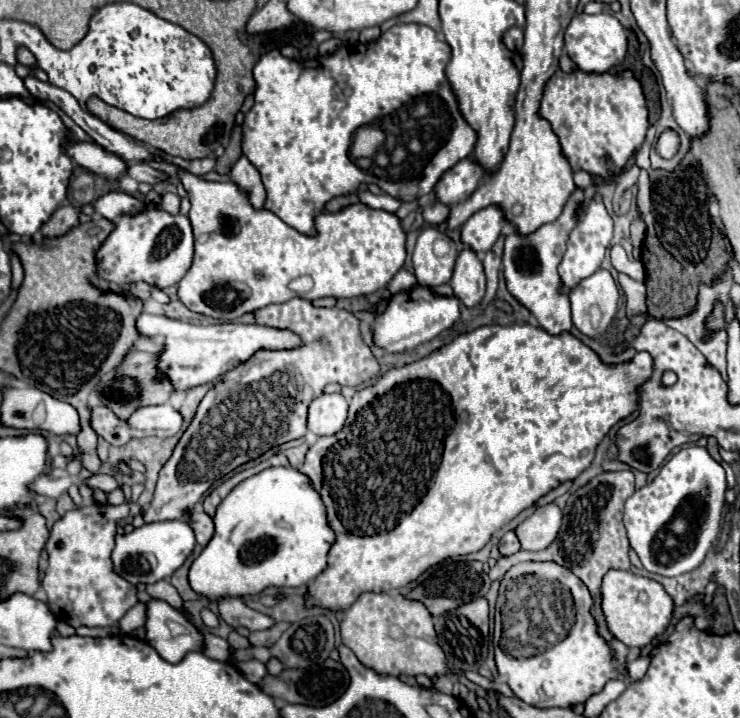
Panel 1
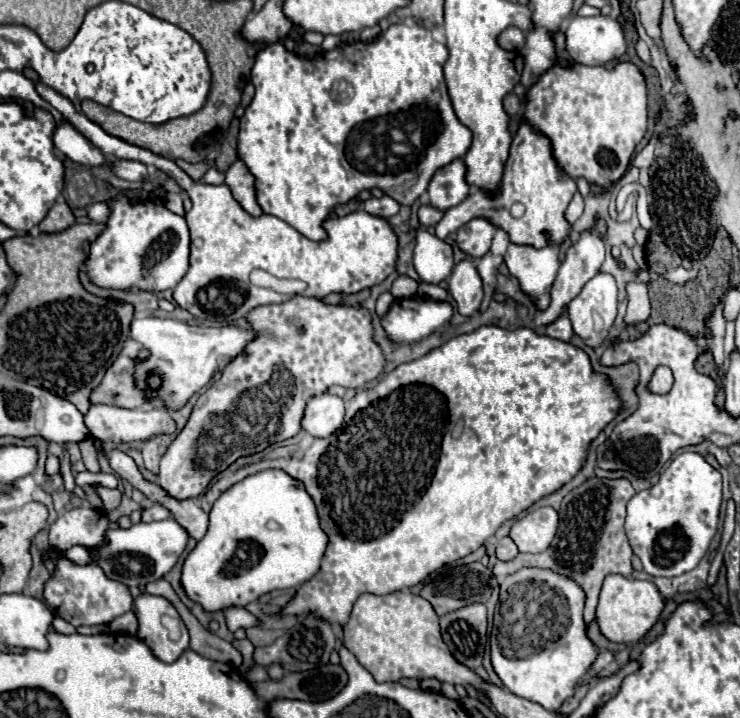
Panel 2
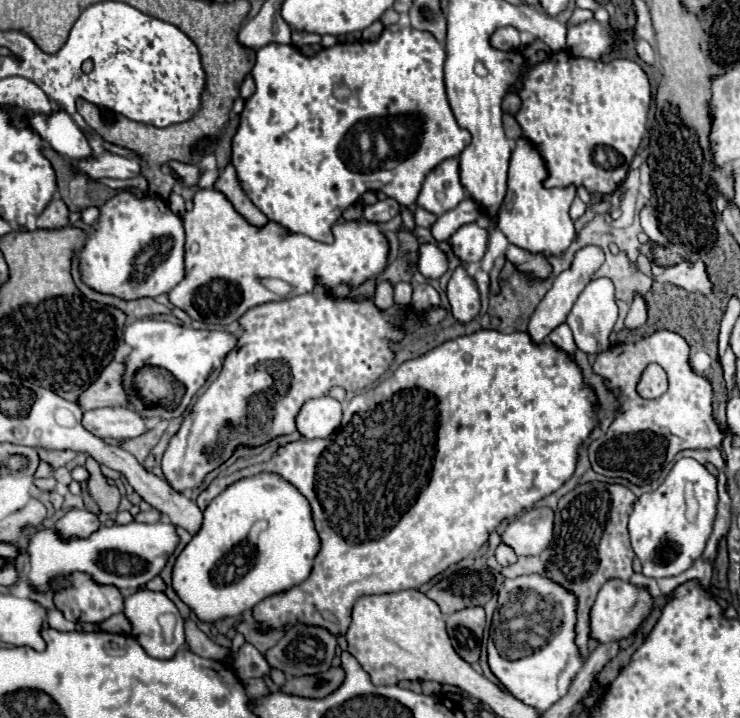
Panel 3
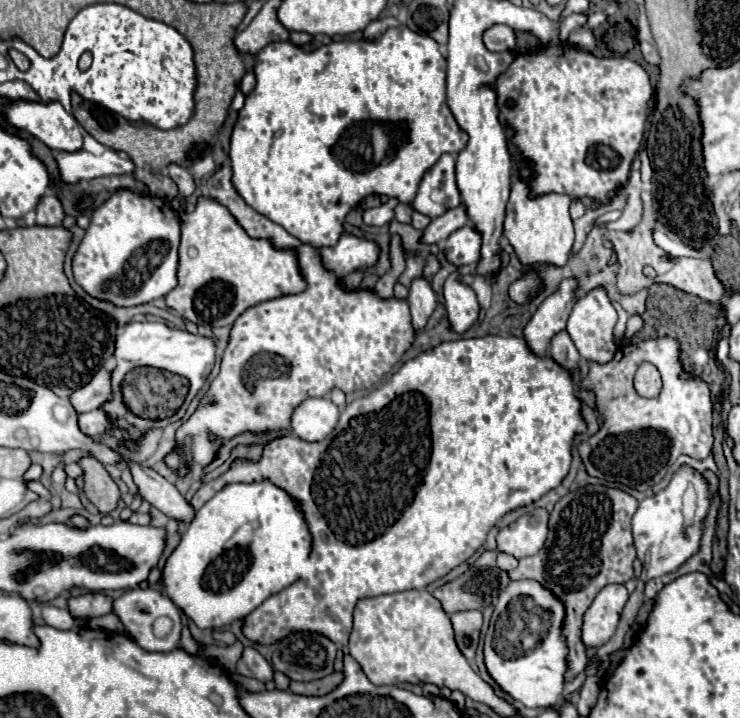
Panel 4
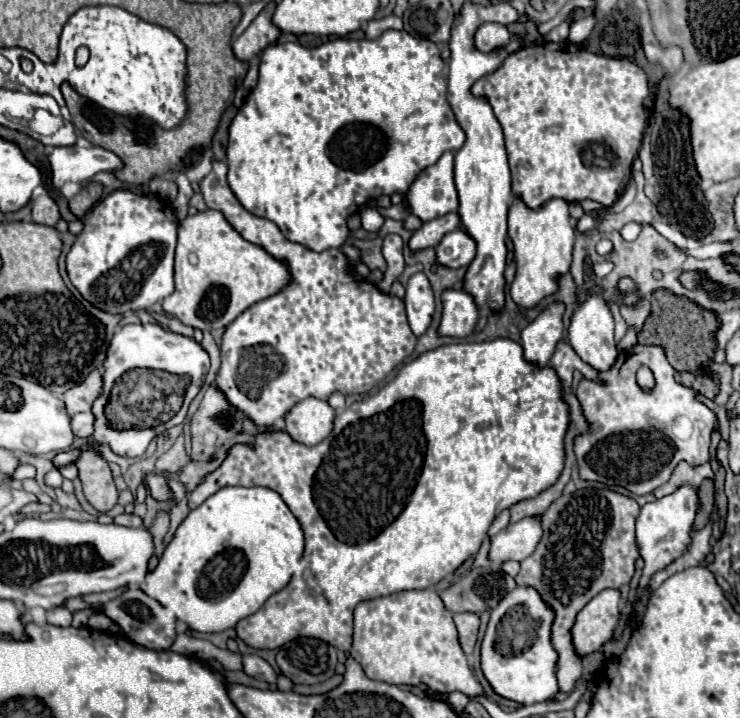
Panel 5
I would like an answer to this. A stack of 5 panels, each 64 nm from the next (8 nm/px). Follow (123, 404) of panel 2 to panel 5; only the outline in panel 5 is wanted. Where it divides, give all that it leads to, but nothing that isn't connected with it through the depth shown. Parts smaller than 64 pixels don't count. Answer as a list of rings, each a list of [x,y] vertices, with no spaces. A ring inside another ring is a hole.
[[[92,370],[84,382],[80,382],[74,388],[70,388],[68,392],[64,392],[62,400],[64,400],[64,406],[68,408],[68,414],[74,416],[78,412],[88,412],[92,402],[100,394],[100,390],[102,390],[100,370]]]

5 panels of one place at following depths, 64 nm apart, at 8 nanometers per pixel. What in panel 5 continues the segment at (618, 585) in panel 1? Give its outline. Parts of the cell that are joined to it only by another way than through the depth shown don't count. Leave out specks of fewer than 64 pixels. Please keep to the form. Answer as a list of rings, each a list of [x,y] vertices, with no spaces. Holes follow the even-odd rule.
[[[604,590],[592,598],[576,616],[570,628],[572,644],[578,656],[596,652],[612,638],[614,626],[618,624],[620,612],[620,592]]]

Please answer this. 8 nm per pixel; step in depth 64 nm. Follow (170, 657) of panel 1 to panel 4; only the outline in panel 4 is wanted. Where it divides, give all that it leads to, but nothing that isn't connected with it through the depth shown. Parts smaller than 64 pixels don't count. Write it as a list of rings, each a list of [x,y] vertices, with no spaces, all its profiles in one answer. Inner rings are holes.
[[[136,588],[136,590],[124,592],[120,598],[114,600],[114,614],[116,614],[116,616],[120,618],[120,622],[124,624],[126,634],[128,634],[130,638],[134,638],[136,644],[142,646],[144,650],[148,650],[148,652],[170,652],[170,650],[174,650],[174,648],[178,646],[180,628],[182,628],[180,612],[178,612],[178,608],[176,608],[170,600],[166,600],[166,598],[160,594],[160,590],[156,590],[156,588],[146,588],[146,590]],[[158,616],[170,616],[172,622],[174,622],[174,628],[172,628],[172,632],[170,632],[166,638],[156,638],[156,636],[152,634],[152,622],[154,622]]]

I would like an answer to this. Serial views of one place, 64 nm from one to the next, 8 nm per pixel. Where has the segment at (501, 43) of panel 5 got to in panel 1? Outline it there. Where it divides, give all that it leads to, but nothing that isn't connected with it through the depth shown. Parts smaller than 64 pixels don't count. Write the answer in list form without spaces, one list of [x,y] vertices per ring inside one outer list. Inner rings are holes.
[[[510,28],[504,34],[504,44],[506,44],[508,50],[520,50],[522,44],[524,44],[524,32],[522,32],[522,28]]]

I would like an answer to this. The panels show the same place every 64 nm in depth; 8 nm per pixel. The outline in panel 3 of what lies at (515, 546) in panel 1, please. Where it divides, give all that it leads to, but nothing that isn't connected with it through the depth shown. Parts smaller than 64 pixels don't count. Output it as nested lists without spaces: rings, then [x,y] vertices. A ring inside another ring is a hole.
[[[500,544],[496,548],[496,560],[498,560],[500,566],[512,566],[516,562],[516,554],[514,554],[514,550],[510,546]]]

